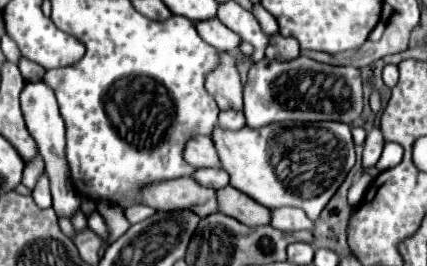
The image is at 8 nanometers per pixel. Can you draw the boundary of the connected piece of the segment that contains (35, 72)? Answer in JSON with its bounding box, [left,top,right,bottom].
[19,58,45,82]

